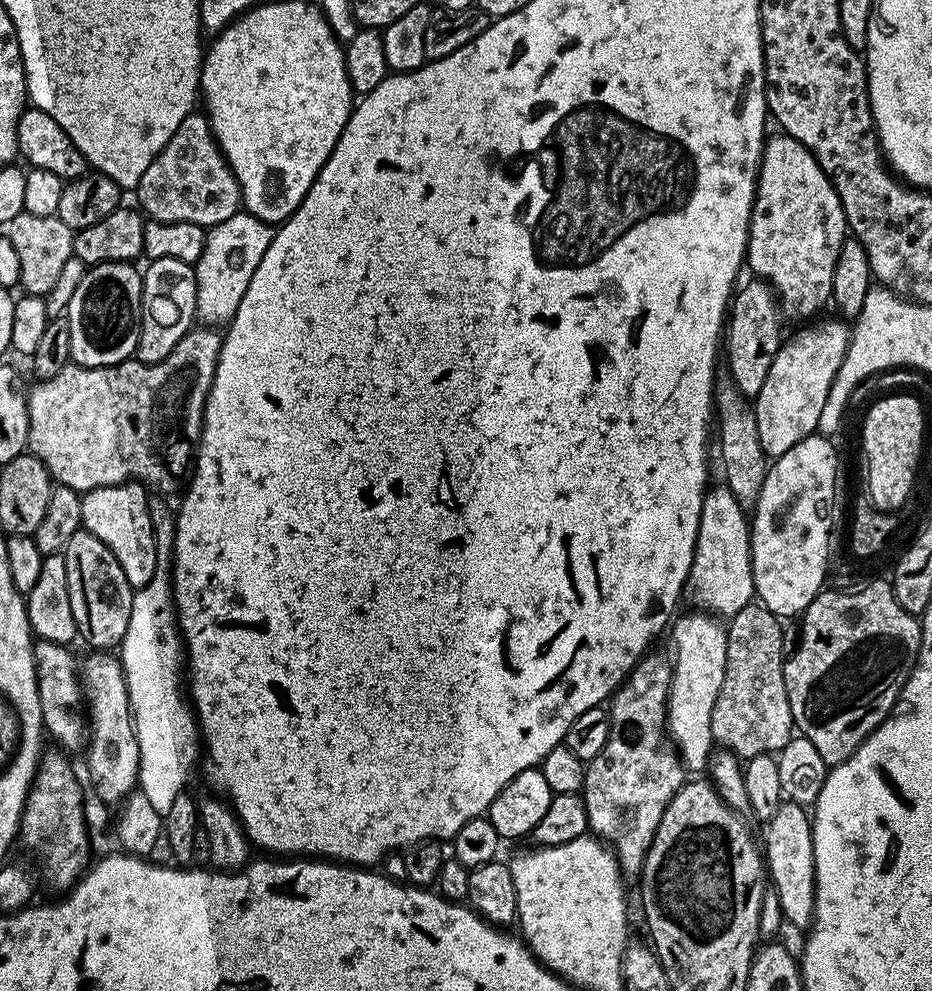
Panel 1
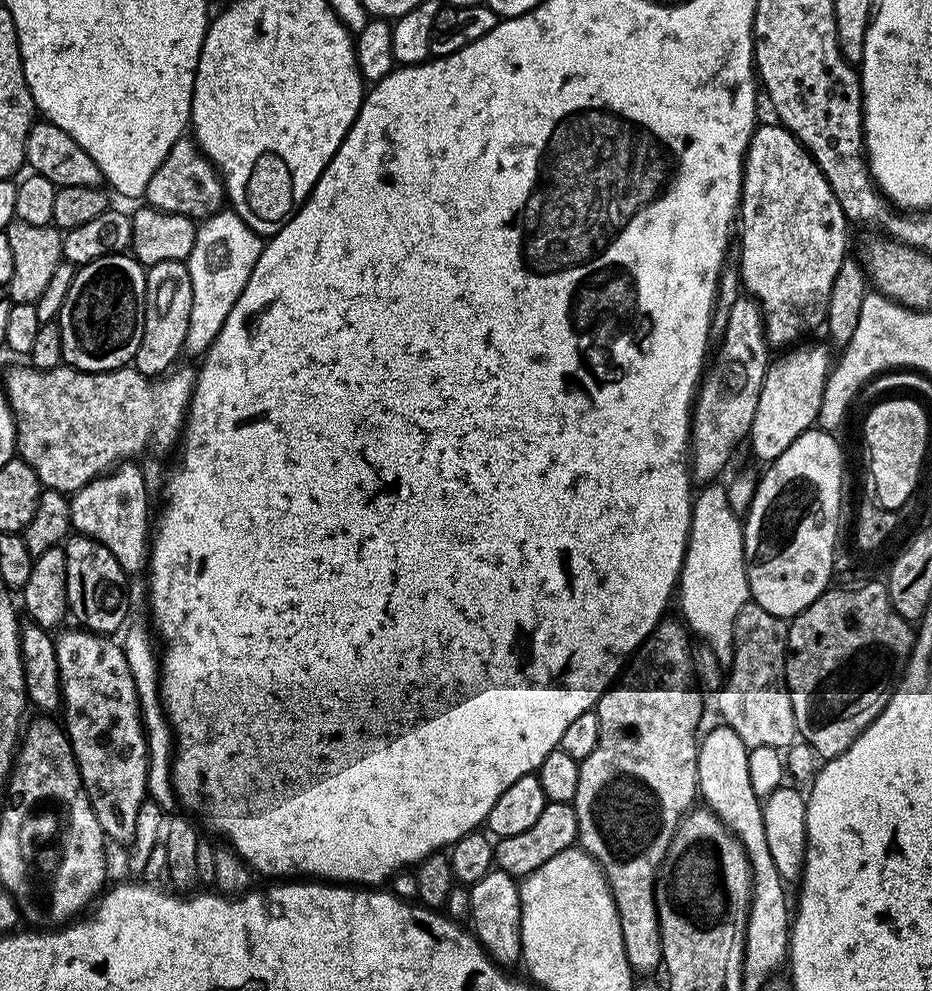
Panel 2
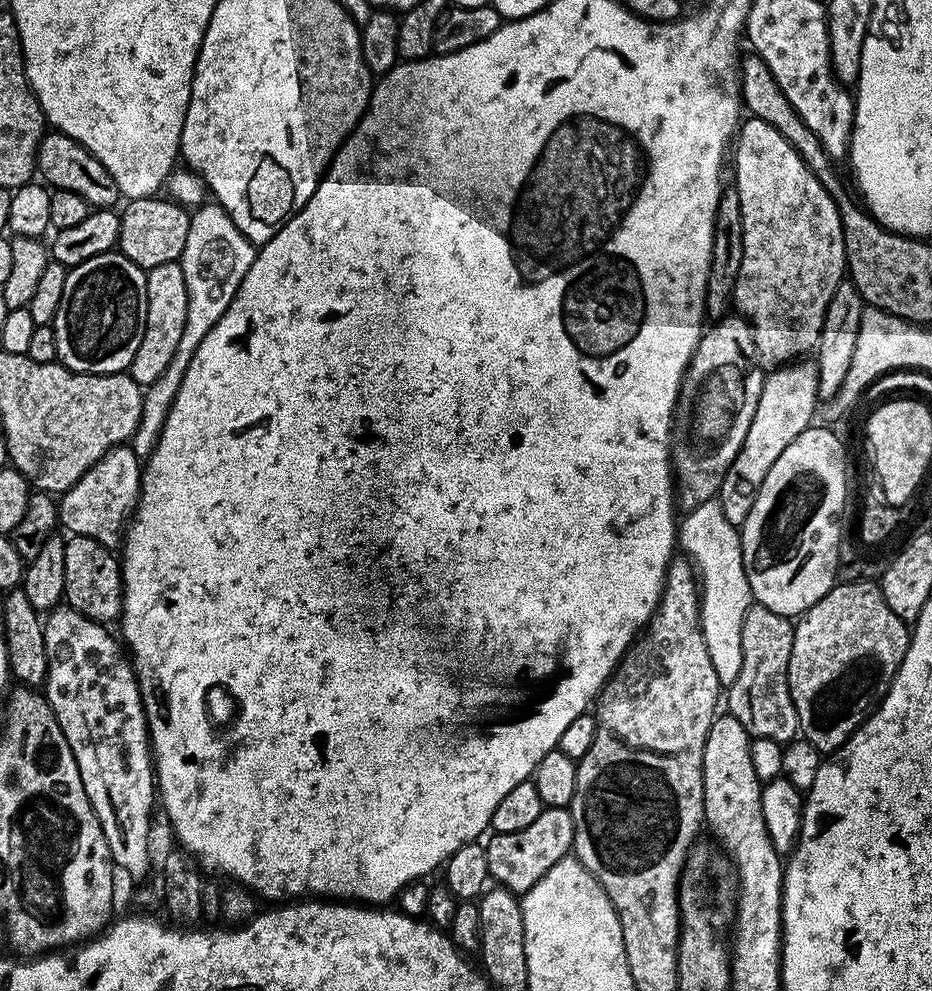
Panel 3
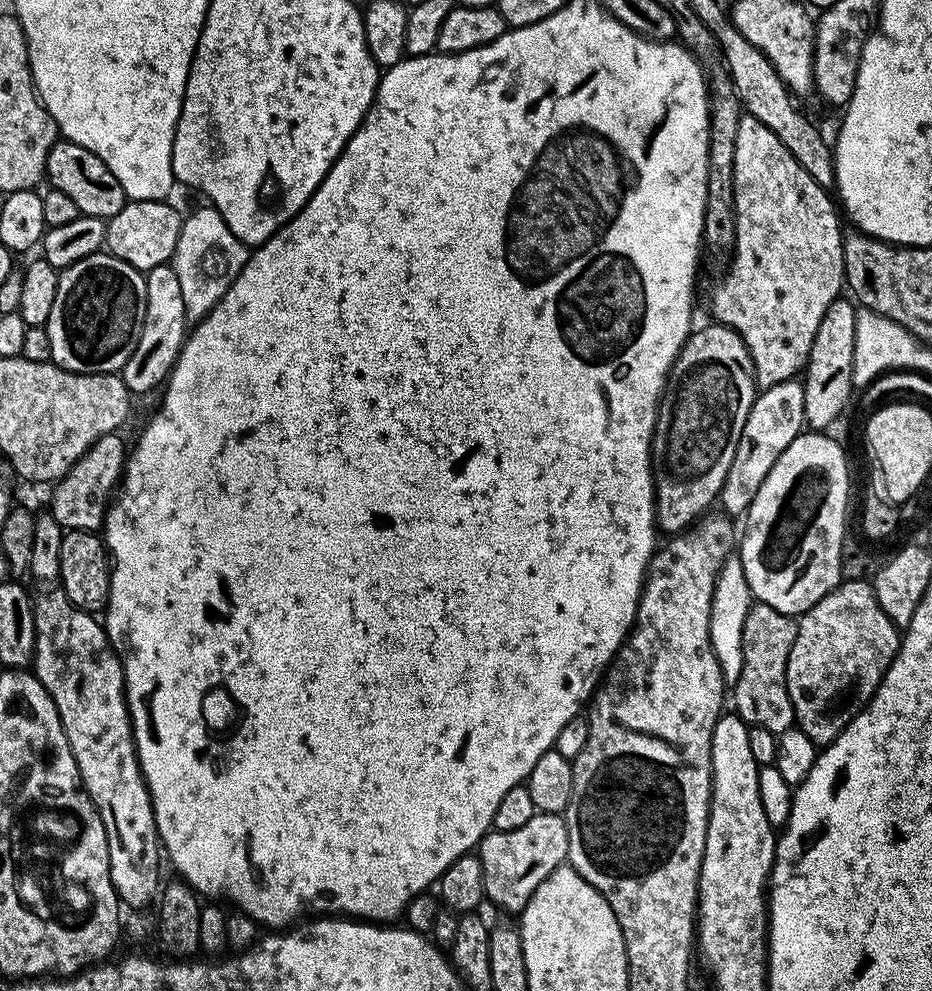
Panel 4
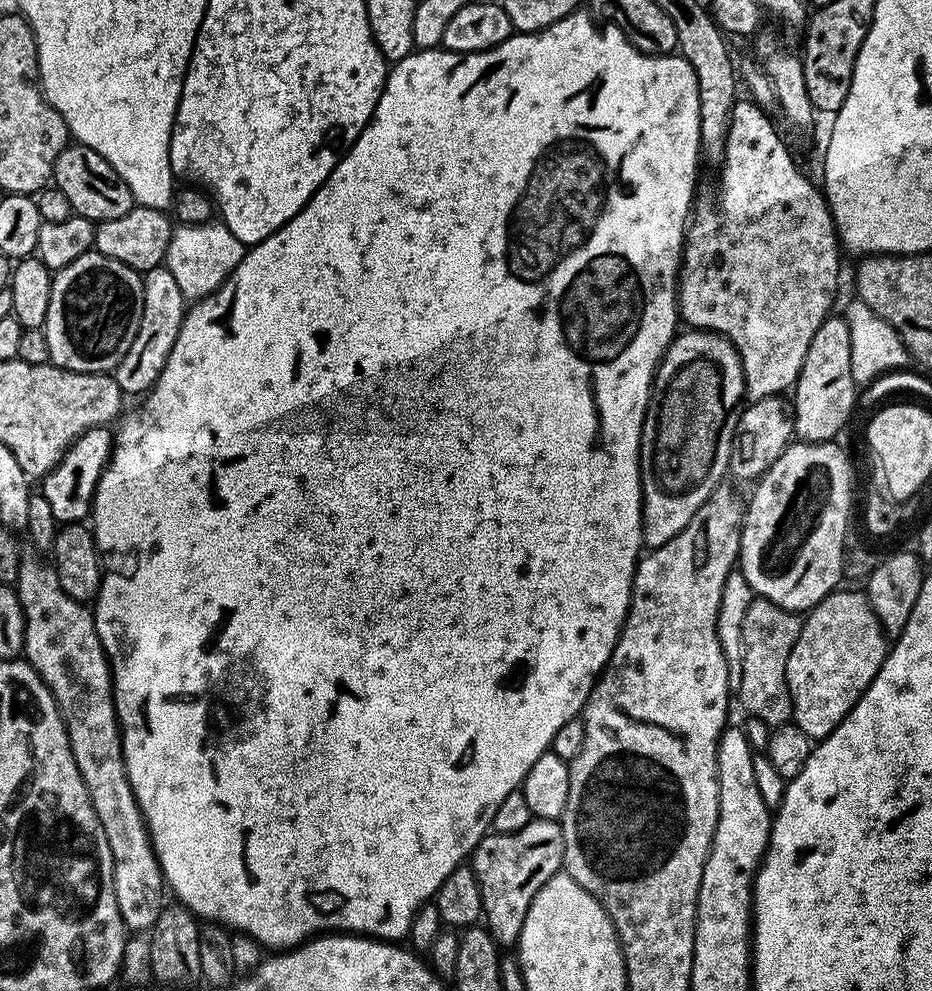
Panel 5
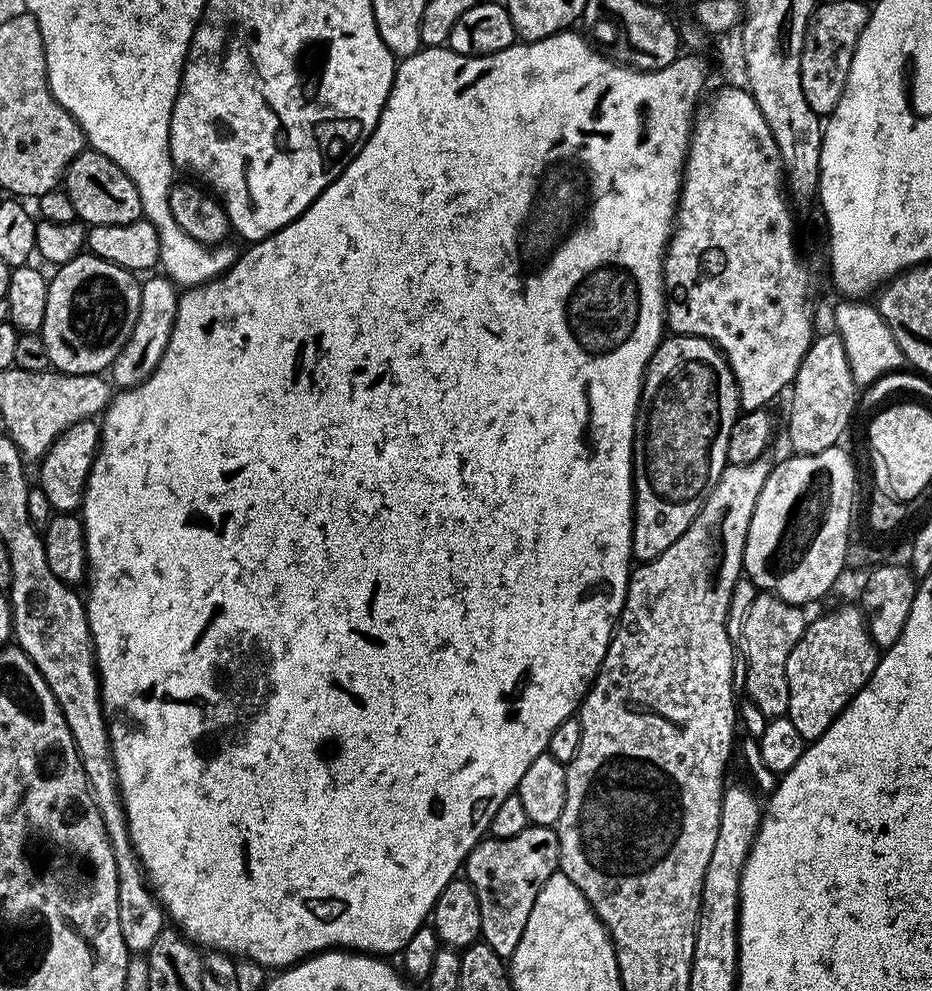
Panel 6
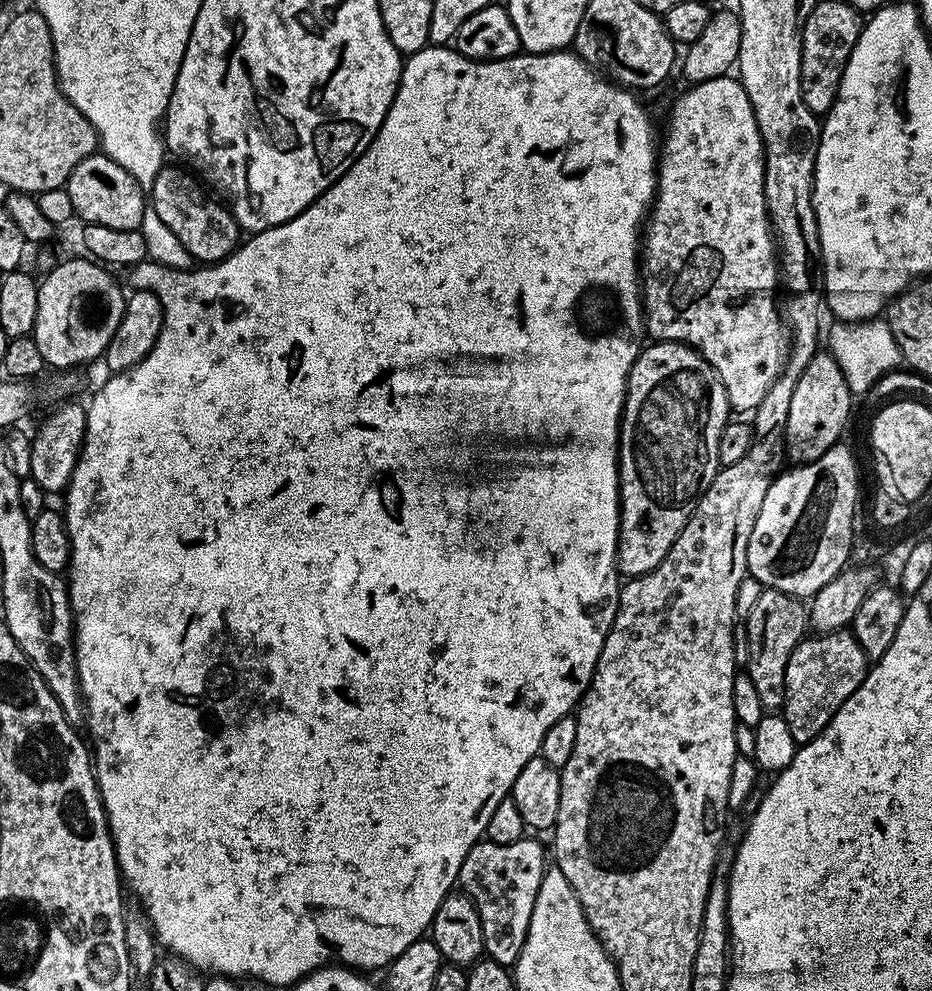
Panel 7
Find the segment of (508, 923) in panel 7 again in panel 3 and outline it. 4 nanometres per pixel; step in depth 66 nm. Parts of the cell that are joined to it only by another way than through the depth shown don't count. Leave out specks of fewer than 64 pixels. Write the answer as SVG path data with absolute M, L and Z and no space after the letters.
M544 807L542 814L534 818L534 823L523 830L497 832L487 837L484 849L488 863L489 877L499 887L523 894L531 890L534 882L554 866L562 857L572 852L574 838L574 818L568 808Z

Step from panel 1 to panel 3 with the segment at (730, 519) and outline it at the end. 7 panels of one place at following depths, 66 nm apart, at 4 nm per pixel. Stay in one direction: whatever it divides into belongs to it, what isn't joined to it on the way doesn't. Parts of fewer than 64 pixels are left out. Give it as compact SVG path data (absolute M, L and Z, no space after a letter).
M713 498L683 513L678 524L678 544L681 549L685 548L689 552L687 555L698 573L700 629L704 635L706 650L710 650L710 666L714 666L714 674L718 674L721 689L727 690L734 682L734 678L738 678L738 670L742 670L742 622L746 618L746 610L754 602L742 558L740 529L730 526L719 499Z

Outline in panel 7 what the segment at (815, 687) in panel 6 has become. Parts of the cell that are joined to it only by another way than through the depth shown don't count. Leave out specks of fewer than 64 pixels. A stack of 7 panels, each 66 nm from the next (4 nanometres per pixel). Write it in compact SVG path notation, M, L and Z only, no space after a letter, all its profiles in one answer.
M841 630L839 632L822 632L809 635L801 640L800 645L790 654L790 662L786 662L786 698L782 715L790 728L796 745L809 744L815 736L819 736L822 729L834 718L834 714L858 690L858 686L864 681L870 662L858 646L858 642L852 637L851 631Z

